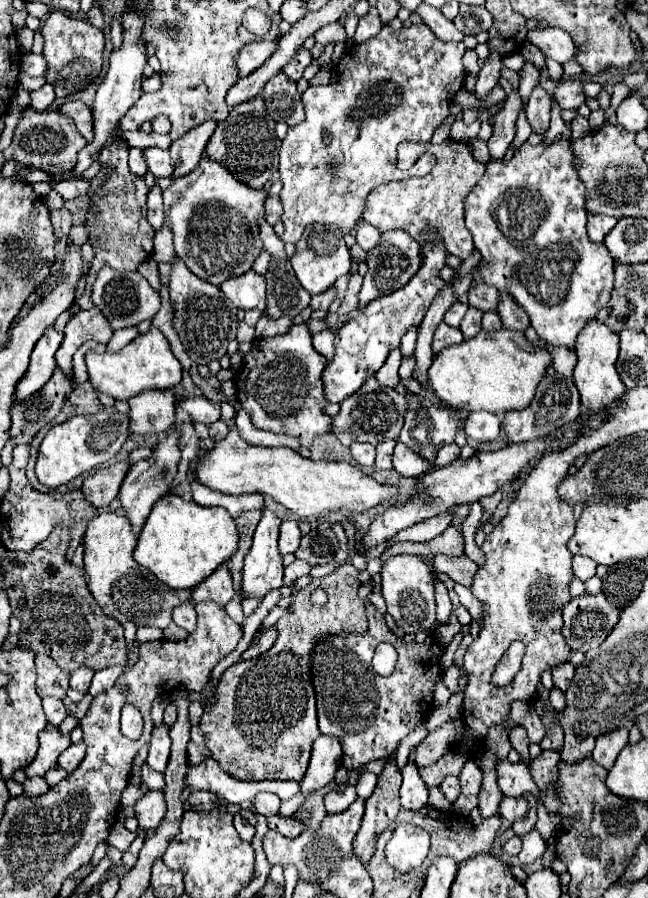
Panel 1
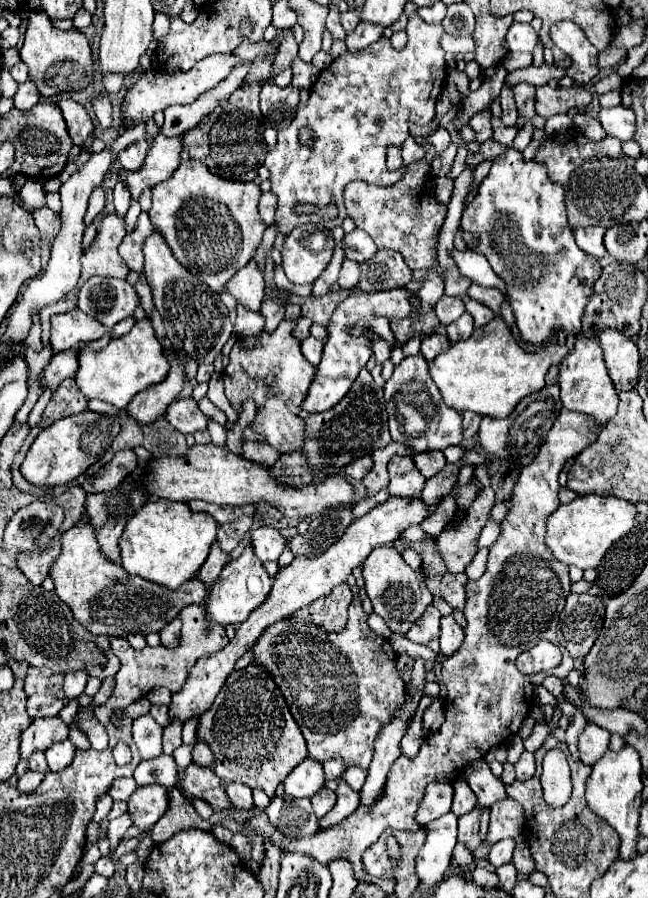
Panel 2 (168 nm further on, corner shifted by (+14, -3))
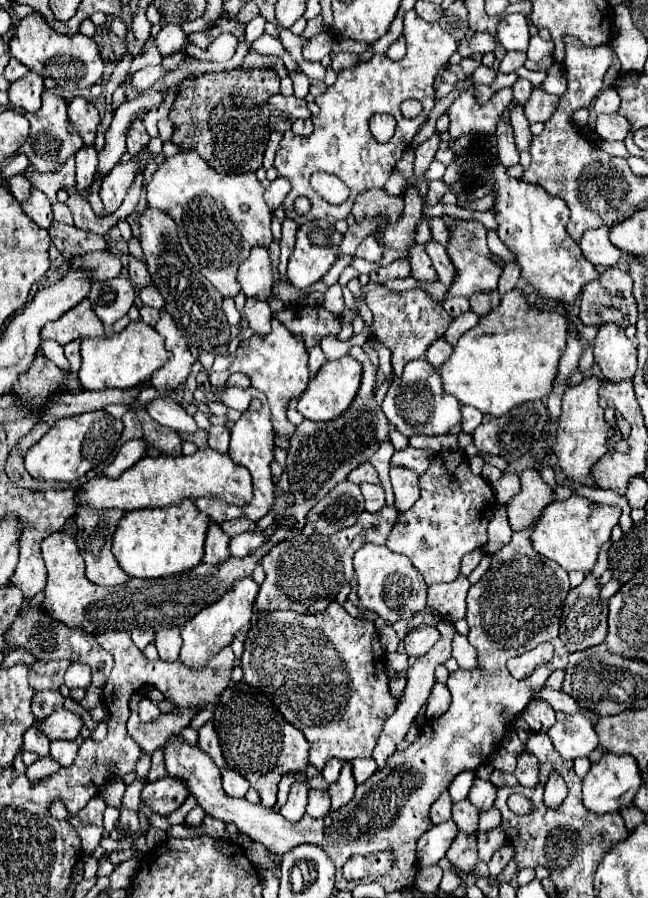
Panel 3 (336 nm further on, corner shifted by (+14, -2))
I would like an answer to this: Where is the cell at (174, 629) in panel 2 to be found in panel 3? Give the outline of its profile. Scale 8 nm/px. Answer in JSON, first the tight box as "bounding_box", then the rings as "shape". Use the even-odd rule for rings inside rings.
{"bounding_box":[156,628,182,662],"shape":[[[170,628],[170,630],[160,630],[156,634],[156,648],[158,648],[158,656],[164,662],[174,662],[180,654],[180,646],[182,646],[182,638],[180,638],[180,630],[178,628]]]}

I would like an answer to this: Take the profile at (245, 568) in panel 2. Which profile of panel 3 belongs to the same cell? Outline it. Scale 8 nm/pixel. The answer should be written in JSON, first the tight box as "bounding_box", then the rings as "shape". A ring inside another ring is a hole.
{"bounding_box":[180,578,258,670],"shape":[[[240,578],[234,588],[224,594],[218,602],[210,604],[208,608],[200,610],[190,622],[186,622],[180,630],[182,636],[182,650],[180,650],[180,662],[186,664],[190,670],[200,670],[208,664],[212,656],[216,656],[224,646],[232,644],[234,636],[252,624],[254,618],[254,598],[258,594],[258,584],[252,578]]]}

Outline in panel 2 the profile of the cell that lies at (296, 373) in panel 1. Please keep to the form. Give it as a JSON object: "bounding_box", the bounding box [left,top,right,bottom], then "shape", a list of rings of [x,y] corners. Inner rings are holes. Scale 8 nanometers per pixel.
{"bounding_box":[224,321,316,453],"shape":[[[282,321],[272,335],[262,333],[256,337],[238,337],[230,353],[230,363],[224,369],[224,389],[232,409],[240,413],[242,403],[252,399],[258,413],[250,427],[280,453],[290,453],[302,447],[306,421],[300,419],[298,413],[316,373],[316,367],[302,355],[300,341],[292,335],[294,327],[296,321]]]}

